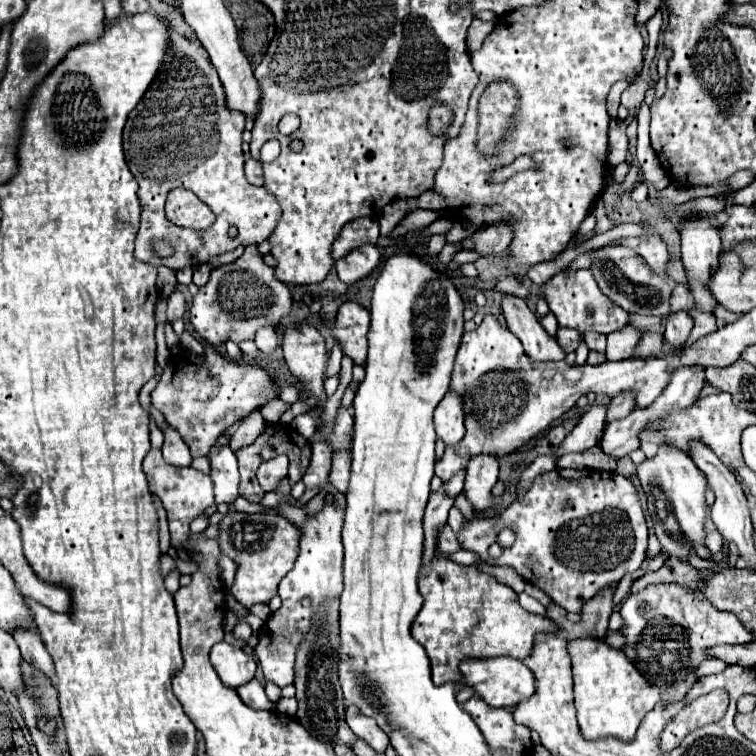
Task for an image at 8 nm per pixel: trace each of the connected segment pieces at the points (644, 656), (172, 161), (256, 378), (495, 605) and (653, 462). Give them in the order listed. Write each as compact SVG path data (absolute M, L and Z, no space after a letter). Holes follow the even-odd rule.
M674 583L648 585L644 591L630 595L622 603L620 615L624 619L624 627L620 633L626 639L626 645L622 651L626 653L630 663L642 673L642 677L660 689L660 701L664 705L682 701L686 697L686 693L698 681L696 667L704 659L710 659L710 655L706 653L710 647L714 647L716 643L748 643L754 639L754 635L748 629L744 629L742 623L732 613L716 611L702 595L696 595L696 591L684 591L684 587L674 585Z
M172 29L170 35L174 53L168 55L160 75L128 115L130 123L124 127L124 145L128 167L140 185L138 199L142 205L134 257L156 267L166 265L178 271L184 267L198 267L214 255L234 251L238 245L264 241L280 219L280 205L264 187L254 187L244 177L244 115L226 107L226 93L208 53L200 43L190 43ZM148 121L156 125L140 125ZM144 139L166 139L166 143L162 143L162 147L146 147ZM174 187L194 191L196 197L216 213L214 225L196 231L170 223L164 213L164 203ZM230 225L238 227L238 237L234 239L228 235ZM158 241L168 241L174 253L170 257L158 257L152 247Z
M206 347L204 355L180 349L170 357L168 367L152 391L152 405L166 417L168 425L180 433L184 443L190 447L192 457L202 457L226 427L262 407L268 399L276 399L278 393L280 389L272 385L272 377L260 367L228 363L222 353L212 347Z
M436 557L432 559L432 571L428 571L428 575L420 575L418 587L424 597L424 605L412 623L412 637L426 649L430 657L434 685L442 685L446 681L458 683L460 679L458 665L466 659L486 659L486 657L500 657L500 655L526 659L532 651L534 633L554 629L554 623L548 617L534 615L522 609L518 605L518 595L508 585L502 585L494 577L478 571L476 565L462 567L446 557Z
M660 447L660 451L656 453L654 459L646 459L642 465L638 465L638 477L642 485L654 485L654 491L648 493L648 503L650 503L650 513L654 517L654 531L656 537L660 541L660 553L666 557L676 557L674 553L674 545L670 545L670 535L666 533L666 529L662 527L662 519L658 517L658 507L656 507L656 497L654 493L664 493L664 499L668 503L668 511L676 517L682 535L692 541L694 545L704 545L706 539L706 515L708 515L708 503L706 503L706 479L704 475L700 475L698 467L694 465L694 461L684 455L684 451L676 451L676 447Z

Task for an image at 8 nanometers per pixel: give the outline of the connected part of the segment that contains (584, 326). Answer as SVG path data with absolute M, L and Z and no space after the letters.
M588 269L578 271L562 271L554 275L550 281L542 285L544 299L548 301L550 311L556 315L560 327L572 327L580 333L586 331L598 331L598 333L612 333L616 329L622 329L628 325L628 313L614 305L598 287L594 275Z

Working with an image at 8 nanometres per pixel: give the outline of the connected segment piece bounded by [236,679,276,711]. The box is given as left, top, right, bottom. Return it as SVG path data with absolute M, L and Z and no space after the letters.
M252 679L250 683L246 683L244 687L238 687L236 691L238 691L240 699L242 699L248 707L252 707L252 709L266 709L266 711L276 711L276 703L272 703L272 701L266 697L264 687L262 687L256 679Z

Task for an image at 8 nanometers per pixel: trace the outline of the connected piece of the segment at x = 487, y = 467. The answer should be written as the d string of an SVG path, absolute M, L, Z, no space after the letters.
M478 455L468 463L464 493L466 499L472 503L476 513L486 511L492 507L492 487L498 481L498 463L488 455Z

